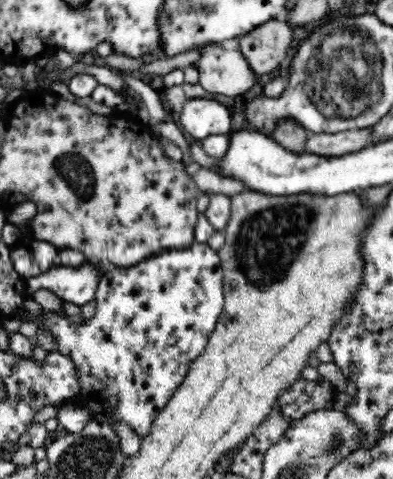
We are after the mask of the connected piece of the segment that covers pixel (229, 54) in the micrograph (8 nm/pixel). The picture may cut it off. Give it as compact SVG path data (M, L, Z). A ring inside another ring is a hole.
M235 39L205 44L199 49L201 57L198 61L197 71L199 83L206 91L215 95L223 94L227 98L233 99L247 92L256 83L257 75L251 72L251 68L238 49L238 42Z

